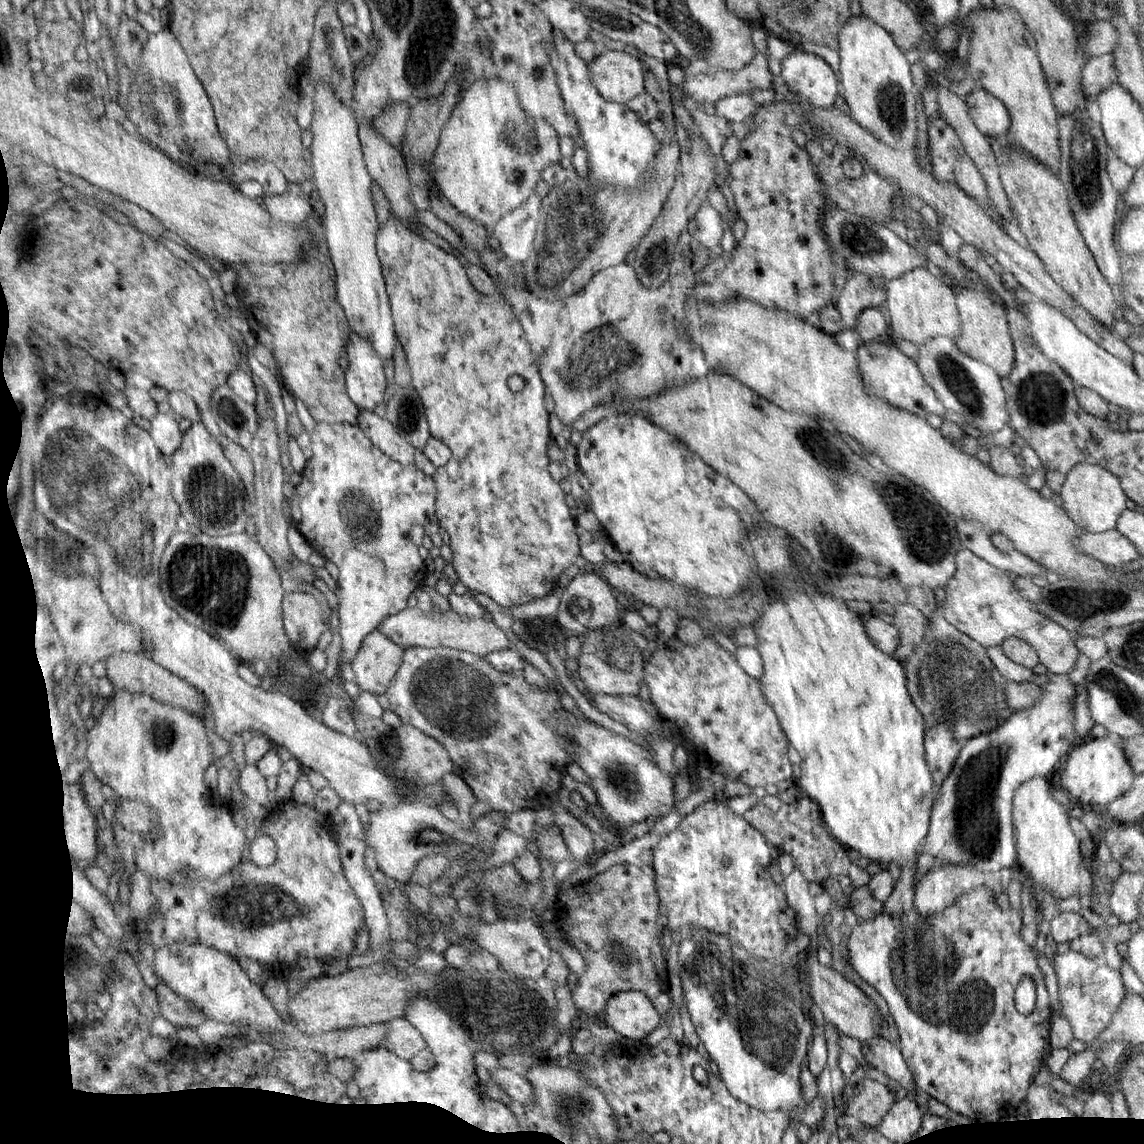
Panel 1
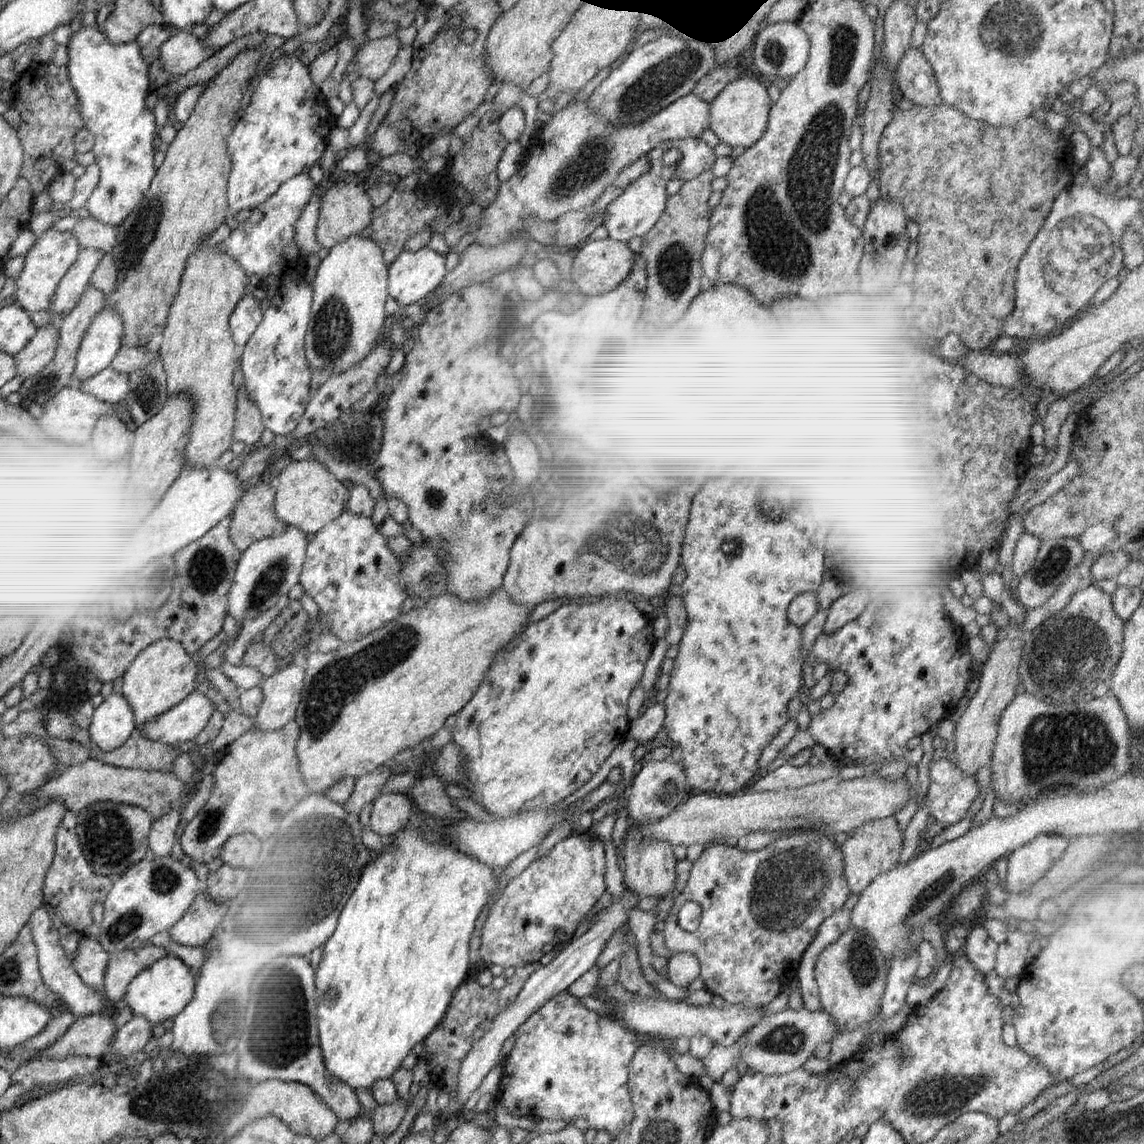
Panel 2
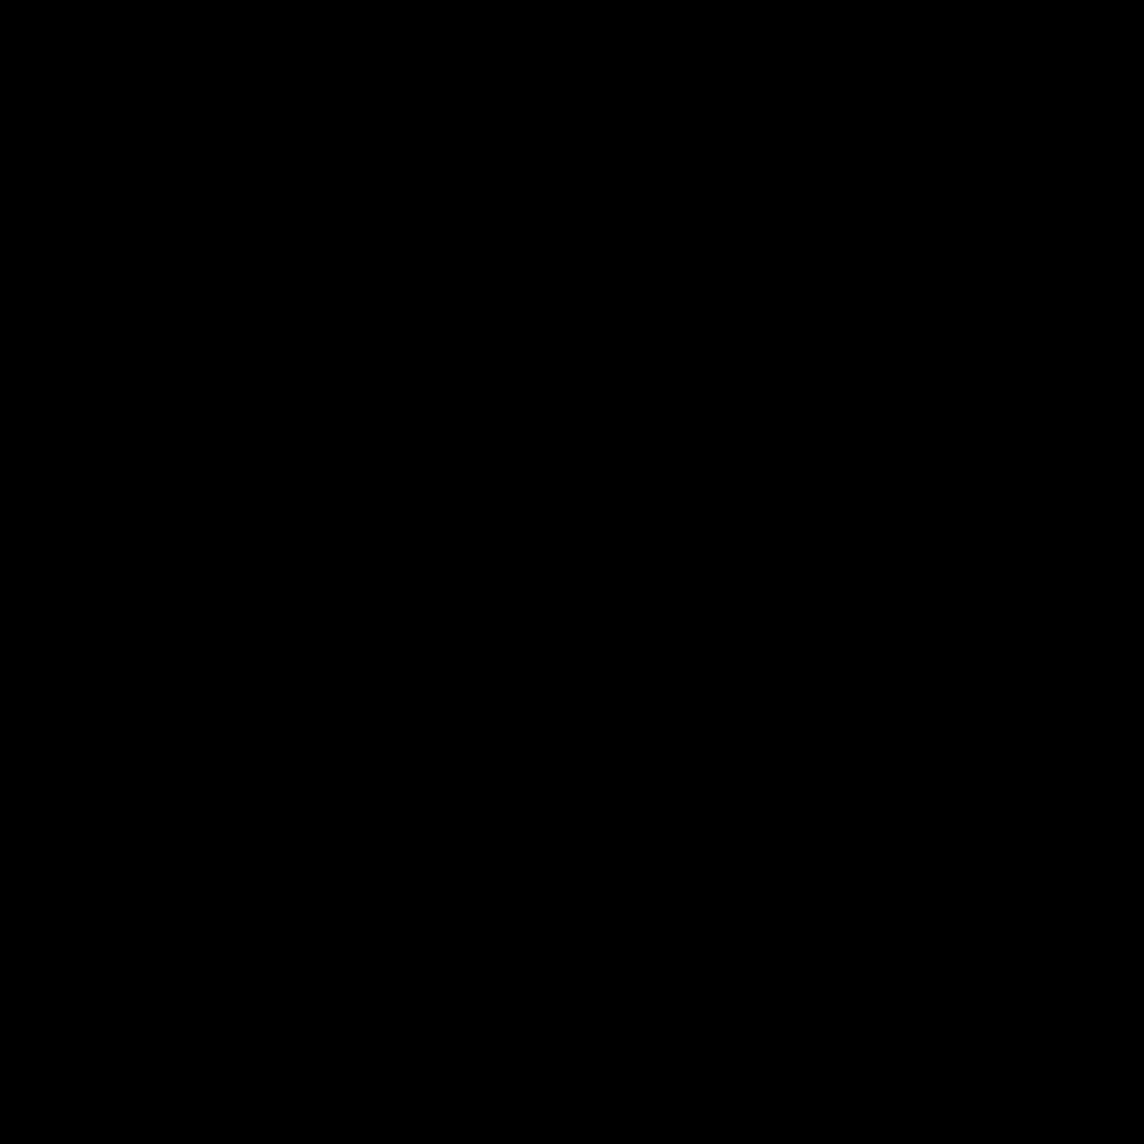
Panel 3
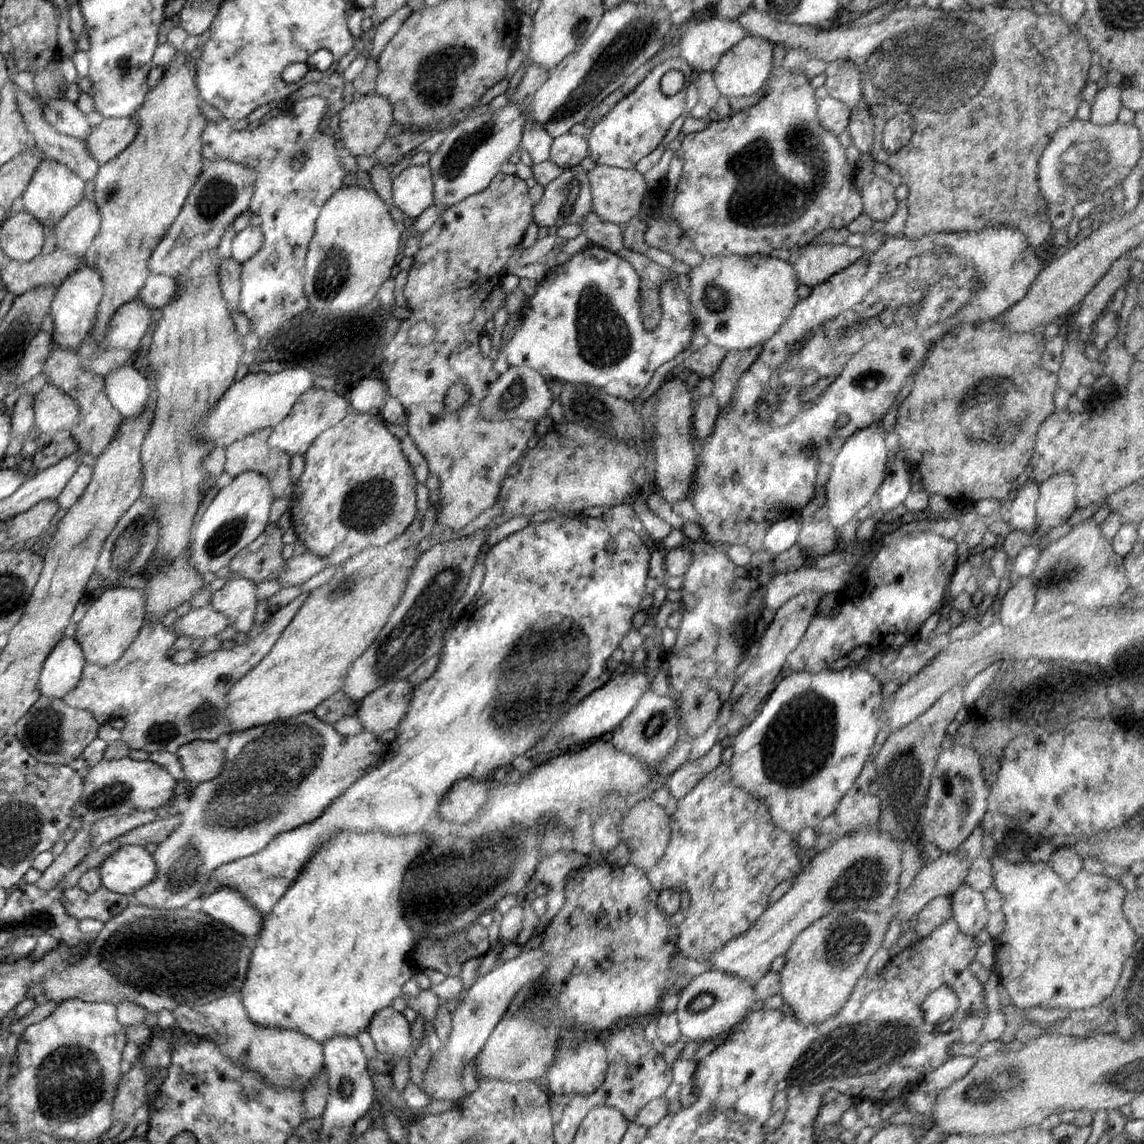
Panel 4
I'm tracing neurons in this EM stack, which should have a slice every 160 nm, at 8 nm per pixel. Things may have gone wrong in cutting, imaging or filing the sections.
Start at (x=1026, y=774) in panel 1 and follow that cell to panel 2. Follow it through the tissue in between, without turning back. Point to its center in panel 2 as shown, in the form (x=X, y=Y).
(x=281, y=1039)

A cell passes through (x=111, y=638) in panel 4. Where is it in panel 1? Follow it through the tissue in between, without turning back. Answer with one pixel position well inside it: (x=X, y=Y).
(x=1093, y=497)

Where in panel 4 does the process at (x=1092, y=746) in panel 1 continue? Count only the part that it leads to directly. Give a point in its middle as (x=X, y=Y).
(x=130, y=868)

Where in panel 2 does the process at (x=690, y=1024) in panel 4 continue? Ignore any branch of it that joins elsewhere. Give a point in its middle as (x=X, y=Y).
(x=782, y=1042)

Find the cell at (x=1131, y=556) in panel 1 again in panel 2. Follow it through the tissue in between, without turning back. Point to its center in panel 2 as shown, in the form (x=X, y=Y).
(x=184, y=721)

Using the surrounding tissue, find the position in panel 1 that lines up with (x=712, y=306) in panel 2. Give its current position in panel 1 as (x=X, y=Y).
(x=497, y=127)

